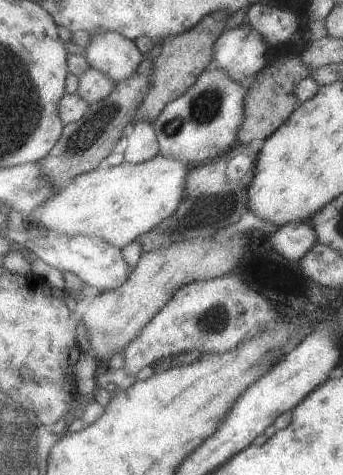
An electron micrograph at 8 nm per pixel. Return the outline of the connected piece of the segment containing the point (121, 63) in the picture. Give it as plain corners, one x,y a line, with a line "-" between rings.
117,31
91,35
85,52
89,64
108,74
116,83
128,79
144,61
136,41

